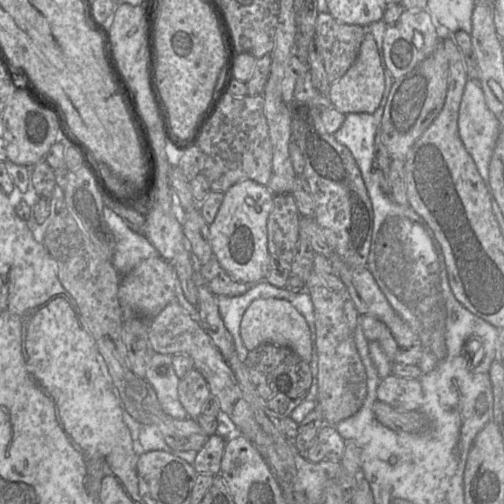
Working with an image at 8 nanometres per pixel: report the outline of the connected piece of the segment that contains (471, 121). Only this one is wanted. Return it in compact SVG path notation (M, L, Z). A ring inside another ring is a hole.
M468 79L465 85L459 108L458 131L488 188L489 164L500 133L500 122L488 108L478 80Z

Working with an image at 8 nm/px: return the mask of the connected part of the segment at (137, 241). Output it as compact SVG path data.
M105 205L103 212L116 241L111 263L120 275L129 273L142 260L160 256L143 233L131 230L111 208Z

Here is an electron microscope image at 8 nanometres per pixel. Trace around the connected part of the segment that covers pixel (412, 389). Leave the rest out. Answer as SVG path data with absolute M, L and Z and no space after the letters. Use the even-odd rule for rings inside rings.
M391 374L380 380L376 397L398 411L413 411L420 409L423 391L419 379Z

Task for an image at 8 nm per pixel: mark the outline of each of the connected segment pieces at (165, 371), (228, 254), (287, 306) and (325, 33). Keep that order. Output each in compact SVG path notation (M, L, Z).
M155 353L147 368L145 379L154 388L157 399L165 413L184 420L189 417L179 400L180 378L173 368L173 355Z
M251 179L241 180L224 192L214 221L209 224L209 241L213 255L225 272L235 281L256 284L264 280L270 261L267 221L275 194Z
M260 298L254 300L243 314L240 335L249 351L262 344L273 343L291 348L306 363L312 360L310 328L303 315L285 299Z
M328 12L318 13L314 44L330 84L339 80L356 61L366 33L366 27L340 23Z

